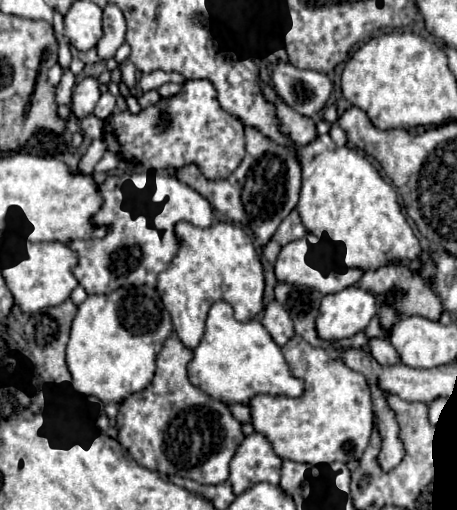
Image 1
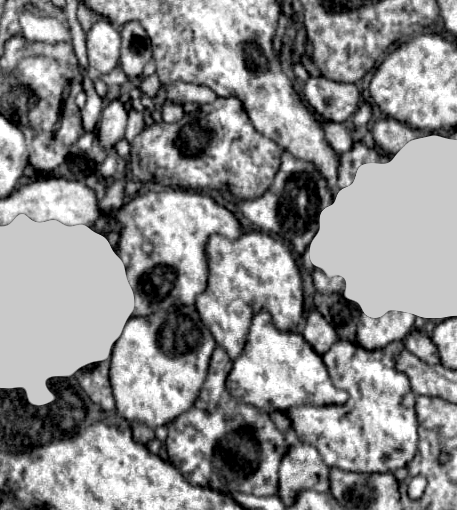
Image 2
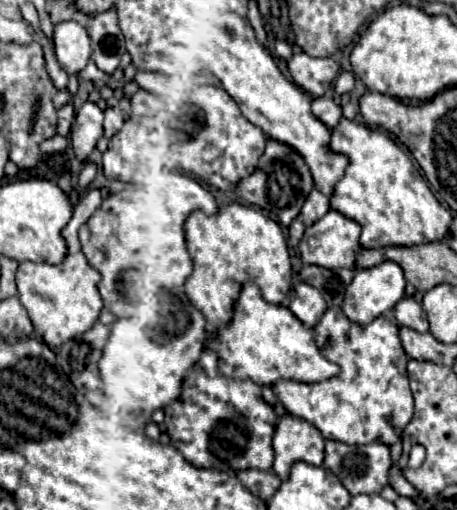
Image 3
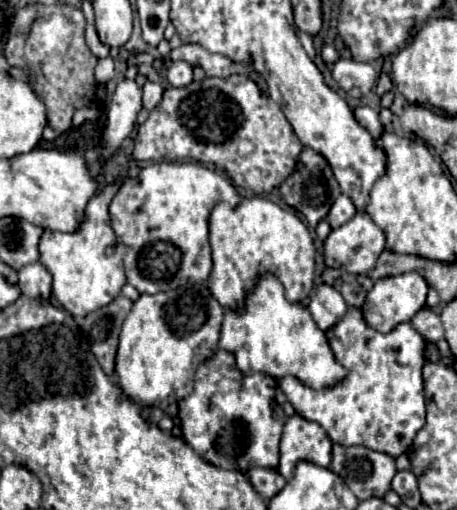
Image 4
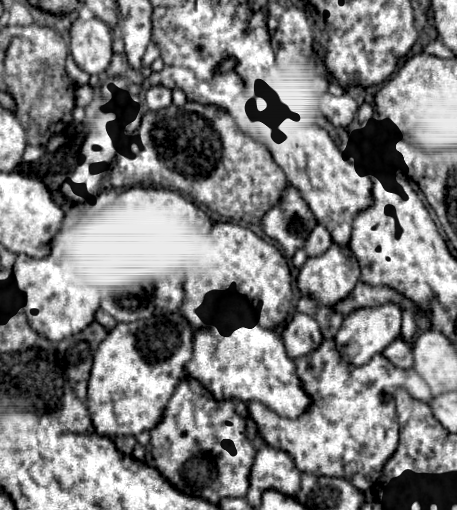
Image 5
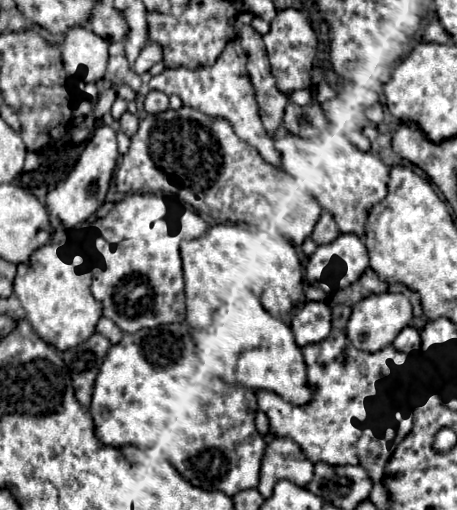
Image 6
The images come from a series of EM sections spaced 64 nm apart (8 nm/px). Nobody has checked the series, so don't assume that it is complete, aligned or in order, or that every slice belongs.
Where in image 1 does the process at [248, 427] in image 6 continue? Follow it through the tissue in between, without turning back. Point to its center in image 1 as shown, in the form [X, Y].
[159, 426]

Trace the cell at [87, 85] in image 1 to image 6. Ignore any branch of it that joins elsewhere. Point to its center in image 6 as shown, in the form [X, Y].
[77, 198]

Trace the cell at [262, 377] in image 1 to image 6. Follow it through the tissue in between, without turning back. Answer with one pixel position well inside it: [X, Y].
[243, 346]

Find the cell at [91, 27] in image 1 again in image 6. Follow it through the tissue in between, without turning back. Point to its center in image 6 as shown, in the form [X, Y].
[85, 54]

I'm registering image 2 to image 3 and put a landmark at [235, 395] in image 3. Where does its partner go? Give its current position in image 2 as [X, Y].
[238, 418]

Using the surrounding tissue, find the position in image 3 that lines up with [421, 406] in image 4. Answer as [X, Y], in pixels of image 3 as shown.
[405, 398]

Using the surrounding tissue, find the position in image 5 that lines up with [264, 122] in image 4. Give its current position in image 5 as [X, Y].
[243, 150]

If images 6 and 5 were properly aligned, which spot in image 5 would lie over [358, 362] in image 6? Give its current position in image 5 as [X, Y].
[344, 375]

